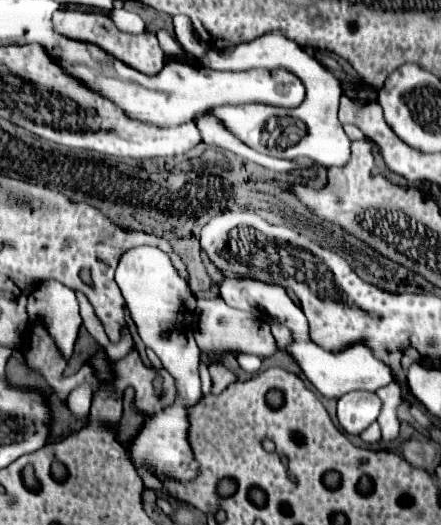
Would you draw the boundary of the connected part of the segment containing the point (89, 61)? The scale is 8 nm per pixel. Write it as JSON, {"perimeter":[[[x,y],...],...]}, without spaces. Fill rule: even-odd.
{"perimeter":[[[47,31],[43,37],[25,37],[25,43],[39,43],[55,61],[57,65],[71,75],[73,79],[81,81],[89,91],[109,99],[115,107],[119,107],[129,119],[139,121],[143,125],[153,125],[159,129],[171,129],[171,127],[179,127],[199,115],[203,115],[203,111],[217,107],[217,105],[241,105],[241,103],[265,103],[265,105],[275,105],[275,107],[297,107],[301,105],[303,97],[305,97],[305,87],[301,83],[301,79],[297,79],[291,71],[287,69],[249,69],[249,71],[215,71],[203,65],[189,65],[185,61],[167,61],[165,67],[155,73],[155,75],[145,75],[139,73],[135,69],[131,69],[129,65],[125,65],[123,61],[117,61],[113,55],[105,53],[103,49],[99,49],[93,43],[85,43],[85,41],[77,41],[77,39],[69,39],[57,31]]]}

